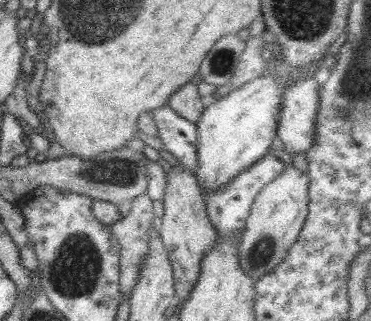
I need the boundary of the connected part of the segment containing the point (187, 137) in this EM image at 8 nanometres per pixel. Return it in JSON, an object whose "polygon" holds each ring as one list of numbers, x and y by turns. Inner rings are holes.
{"polygon":[[166,104,149,112,156,122,158,138,175,158,196,178,199,166,196,123,189,122]]}

